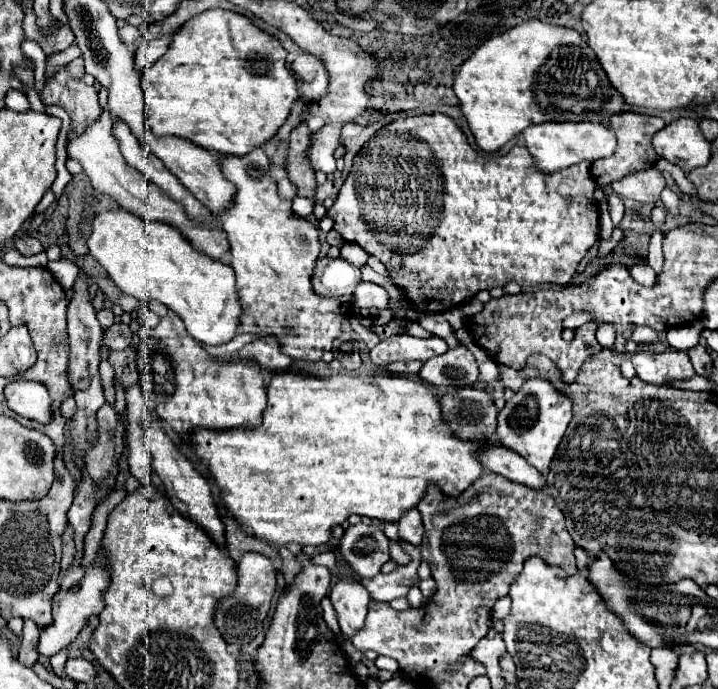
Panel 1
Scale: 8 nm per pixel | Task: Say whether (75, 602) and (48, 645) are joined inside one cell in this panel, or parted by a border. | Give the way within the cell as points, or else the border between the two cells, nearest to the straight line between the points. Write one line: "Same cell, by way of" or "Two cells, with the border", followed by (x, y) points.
Same cell, by way of (63, 624)

